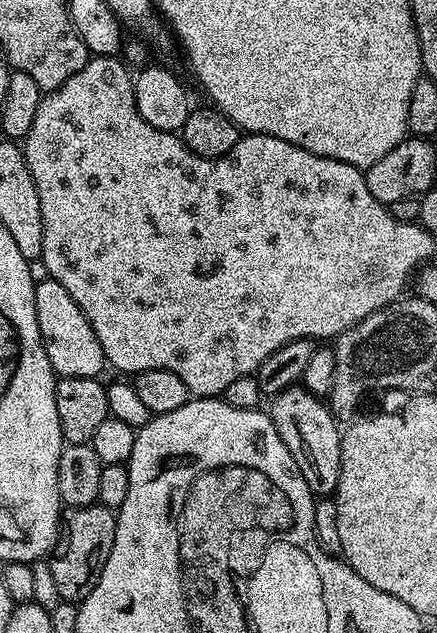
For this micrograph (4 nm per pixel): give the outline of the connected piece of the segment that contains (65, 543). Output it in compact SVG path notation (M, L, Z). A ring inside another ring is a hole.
M99 503L84 507L67 508L62 515L62 528L54 554L49 558L53 580L63 602L83 602L94 587L106 557L113 547L116 532L116 515Z

